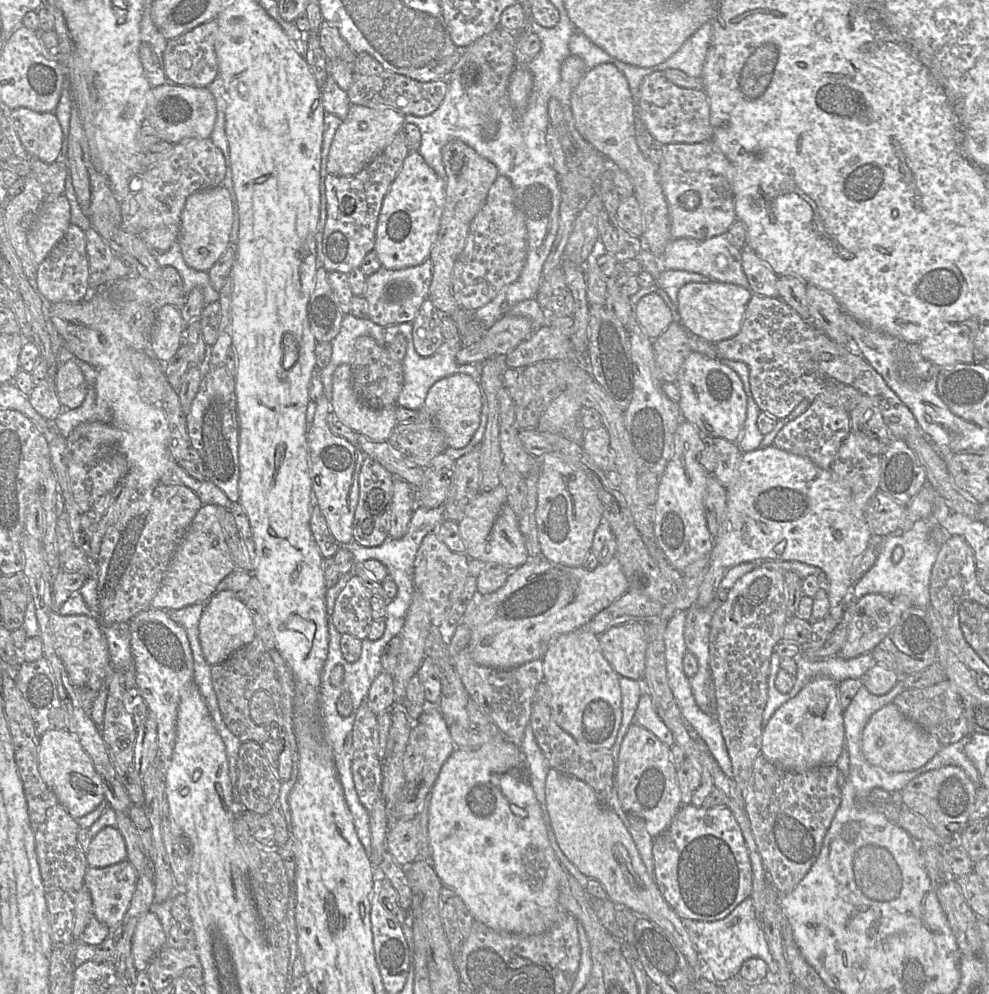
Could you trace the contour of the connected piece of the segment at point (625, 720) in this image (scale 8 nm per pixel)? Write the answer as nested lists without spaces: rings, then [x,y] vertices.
[[[619,676],[619,684],[622,696],[622,721],[617,733],[615,743],[611,748],[611,755],[613,758],[615,773],[617,773],[618,769],[618,755],[621,743],[629,726],[634,721],[635,712],[638,706],[639,698],[641,696],[638,681]]]

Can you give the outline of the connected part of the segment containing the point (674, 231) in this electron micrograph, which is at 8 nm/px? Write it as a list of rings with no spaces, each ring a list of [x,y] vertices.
[[[713,141],[664,145],[664,154],[657,166],[658,177],[669,211],[671,239],[707,240],[727,233],[737,219],[732,166]]]

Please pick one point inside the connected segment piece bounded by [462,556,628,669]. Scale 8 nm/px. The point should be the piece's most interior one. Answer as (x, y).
(540, 600)

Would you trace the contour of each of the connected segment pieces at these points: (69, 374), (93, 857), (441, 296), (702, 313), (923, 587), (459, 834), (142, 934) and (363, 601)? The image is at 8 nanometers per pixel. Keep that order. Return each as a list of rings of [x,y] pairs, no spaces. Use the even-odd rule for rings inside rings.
[[[74,361],[65,362],[57,367],[55,387],[60,404],[69,409],[80,407],[88,390],[86,379]]]
[[[105,827],[91,840],[85,853],[90,867],[104,868],[127,859],[126,844],[116,827]]]
[[[460,139],[448,141],[443,146],[441,153],[446,171],[444,180],[446,195],[438,236],[429,256],[432,262],[429,299],[437,310],[451,313],[460,308],[451,289],[455,262],[465,247],[470,224],[483,207],[487,194],[498,177],[499,171],[493,163],[480,156]]]
[[[718,281],[690,282],[679,290],[676,308],[681,317],[681,323],[690,334],[716,344],[734,337],[740,331],[746,307],[752,294],[750,289],[731,283]]]
[[[932,517],[917,521],[914,526],[902,534],[890,534],[879,538],[879,549],[876,561],[852,589],[852,601],[855,602],[867,594],[886,596],[907,596],[912,606],[925,610],[930,602],[930,576],[937,559],[939,547],[930,540],[930,530],[934,525]],[[895,548],[903,549],[903,556],[898,563],[893,563],[892,554]]]
[[[506,737],[503,741],[491,741],[476,750],[461,750],[456,748],[445,761],[438,778],[428,798],[428,840],[430,847],[429,860],[441,880],[443,886],[456,892],[464,901],[474,920],[479,921],[495,930],[522,934],[537,935],[549,930],[565,911],[558,902],[558,884],[564,867],[558,860],[548,838],[547,828],[543,819],[541,806],[529,783],[525,766],[525,755],[521,748]]]
[[[147,912],[137,923],[132,937],[131,953],[136,969],[145,972],[153,957],[166,945],[160,919],[154,912]]]
[[[352,575],[338,594],[330,622],[341,634],[351,634],[357,638],[368,639],[372,617],[372,594],[357,575]]]

